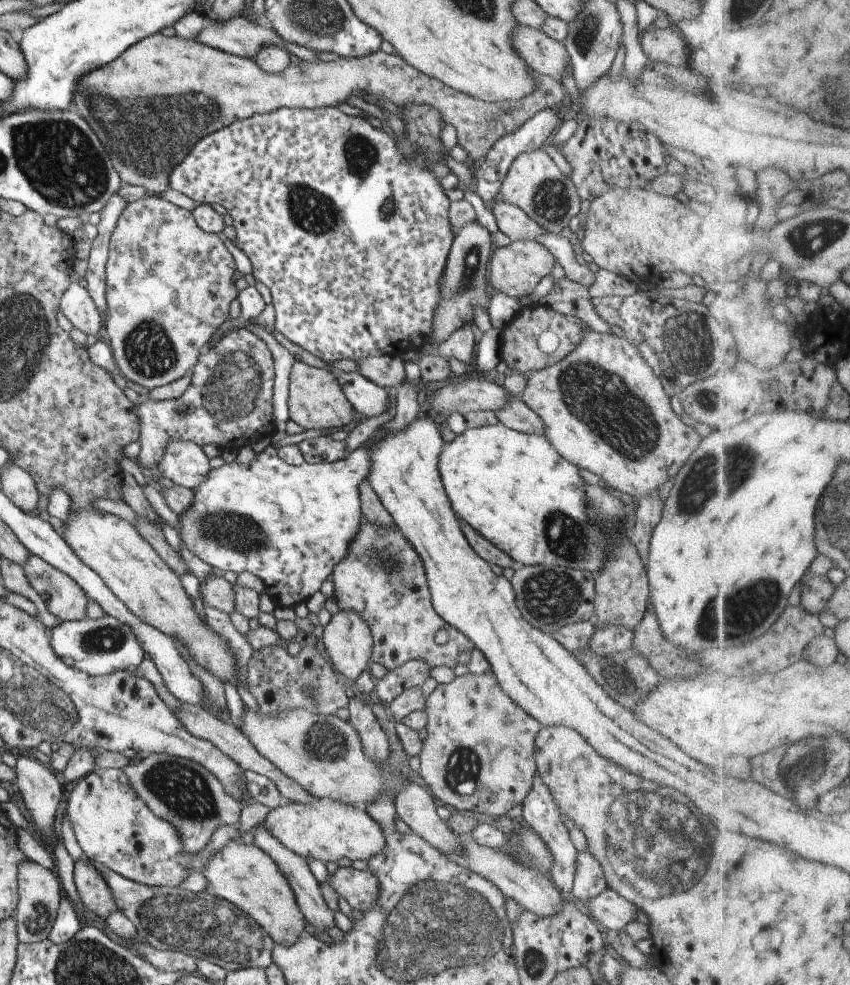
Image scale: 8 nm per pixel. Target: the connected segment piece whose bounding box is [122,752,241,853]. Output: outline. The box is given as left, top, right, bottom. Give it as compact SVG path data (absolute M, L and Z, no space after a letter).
M151 752L135 764L126 765L122 771L147 808L155 816L176 826L184 851L188 853L204 847L218 826L238 822L240 804L223 790L221 783L208 770L200 764L192 764L191 759Z

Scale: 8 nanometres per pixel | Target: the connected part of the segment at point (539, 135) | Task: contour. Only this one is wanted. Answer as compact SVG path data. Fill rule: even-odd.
M553 109L540 110L511 133L503 134L491 145L483 160L473 166L474 191L483 203L489 202L493 206L493 202L498 198L499 187L513 159L518 154L544 147L562 122L560 117Z

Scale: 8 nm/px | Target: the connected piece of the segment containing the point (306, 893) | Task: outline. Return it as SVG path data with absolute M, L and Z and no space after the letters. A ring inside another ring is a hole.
M262 823L250 830L254 836L254 844L257 845L263 852L266 852L280 868L280 871L286 876L289 886L293 891L297 906L300 908L306 922L308 922L317 932L327 932L334 935L338 925L333 921L333 911L326 905L321 894L318 891L318 882L315 881L313 875L307 868L307 864L299 855L294 855L289 852L281 843L276 841L274 836L268 834L263 828Z

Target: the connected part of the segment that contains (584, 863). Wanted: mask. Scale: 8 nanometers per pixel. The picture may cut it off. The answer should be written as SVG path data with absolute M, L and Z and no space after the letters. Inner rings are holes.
M587 849L576 851L574 879L570 893L585 902L599 894L606 886L606 878L597 859Z

